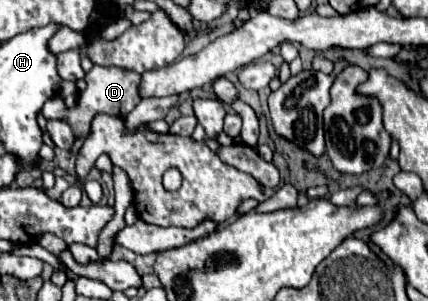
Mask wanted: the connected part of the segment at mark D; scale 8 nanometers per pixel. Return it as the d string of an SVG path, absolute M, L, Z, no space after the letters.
M94 65L88 73L86 73L86 89L78 93L76 103L68 109L62 97L52 97L48 99L48 103L44 103L44 117L46 119L62 119L66 121L76 137L86 139L90 133L90 123L98 113L106 113L106 115L114 115L120 119L126 119L127 114L140 102L141 98L138 94L138 86L141 82L141 75L128 71L128 69L118 69L118 67L100 67Z

